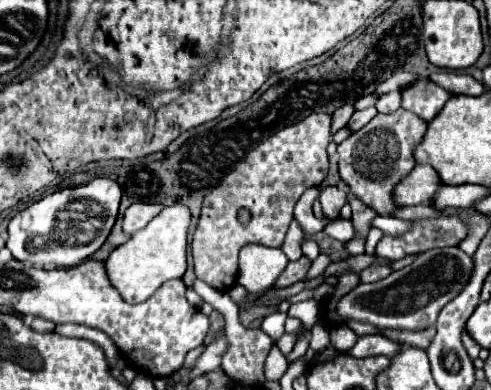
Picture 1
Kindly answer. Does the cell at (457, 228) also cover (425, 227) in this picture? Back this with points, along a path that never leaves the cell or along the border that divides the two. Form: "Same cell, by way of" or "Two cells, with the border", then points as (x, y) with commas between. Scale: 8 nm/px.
Same cell, by way of (442, 222)

